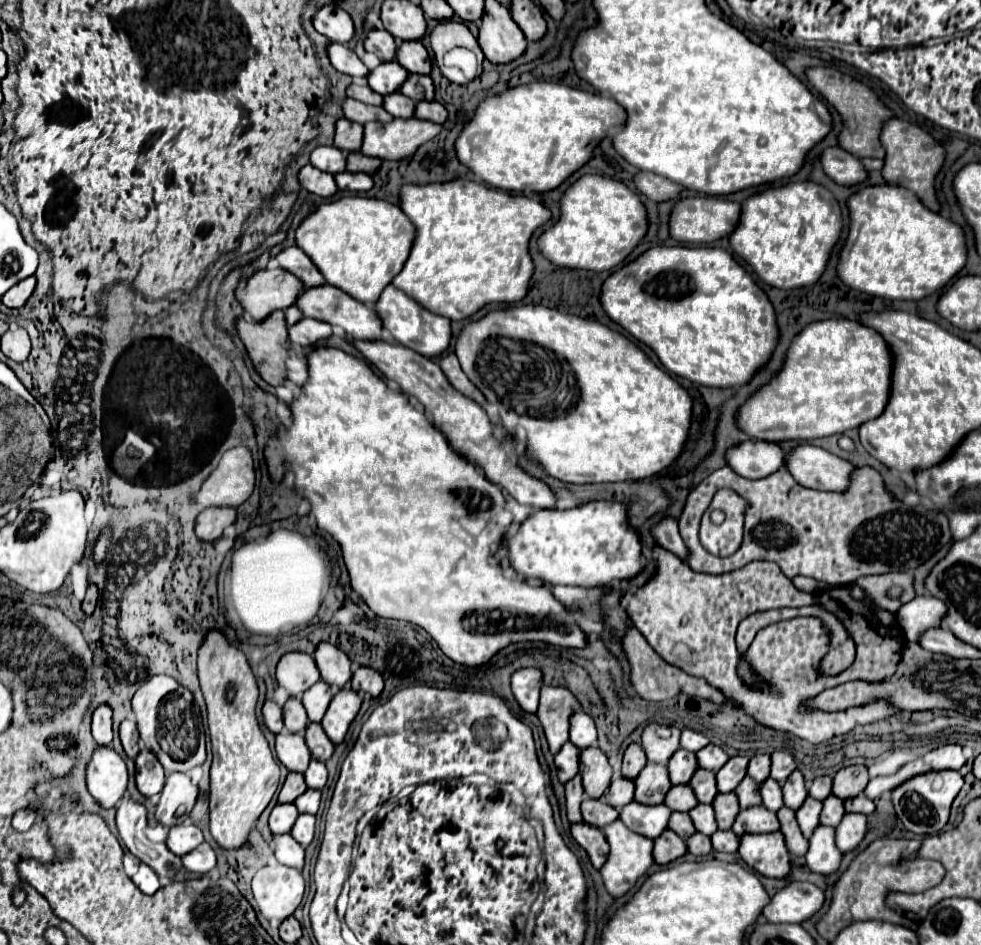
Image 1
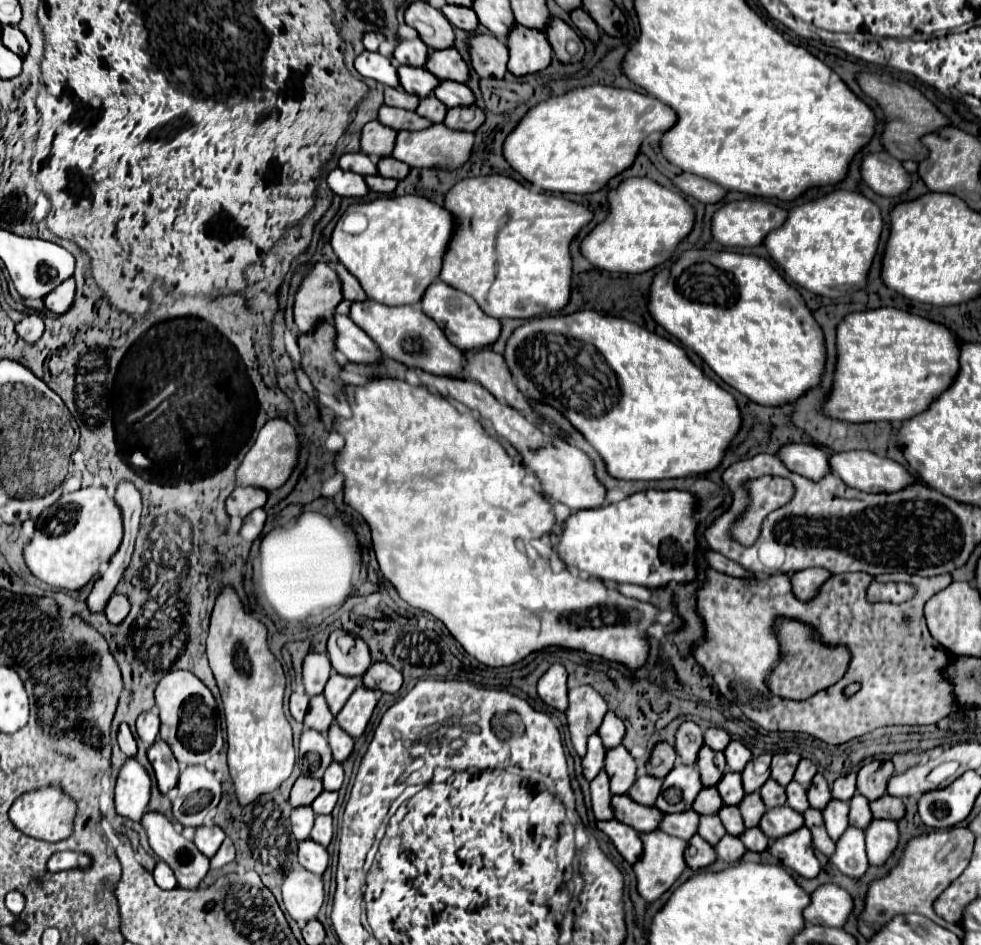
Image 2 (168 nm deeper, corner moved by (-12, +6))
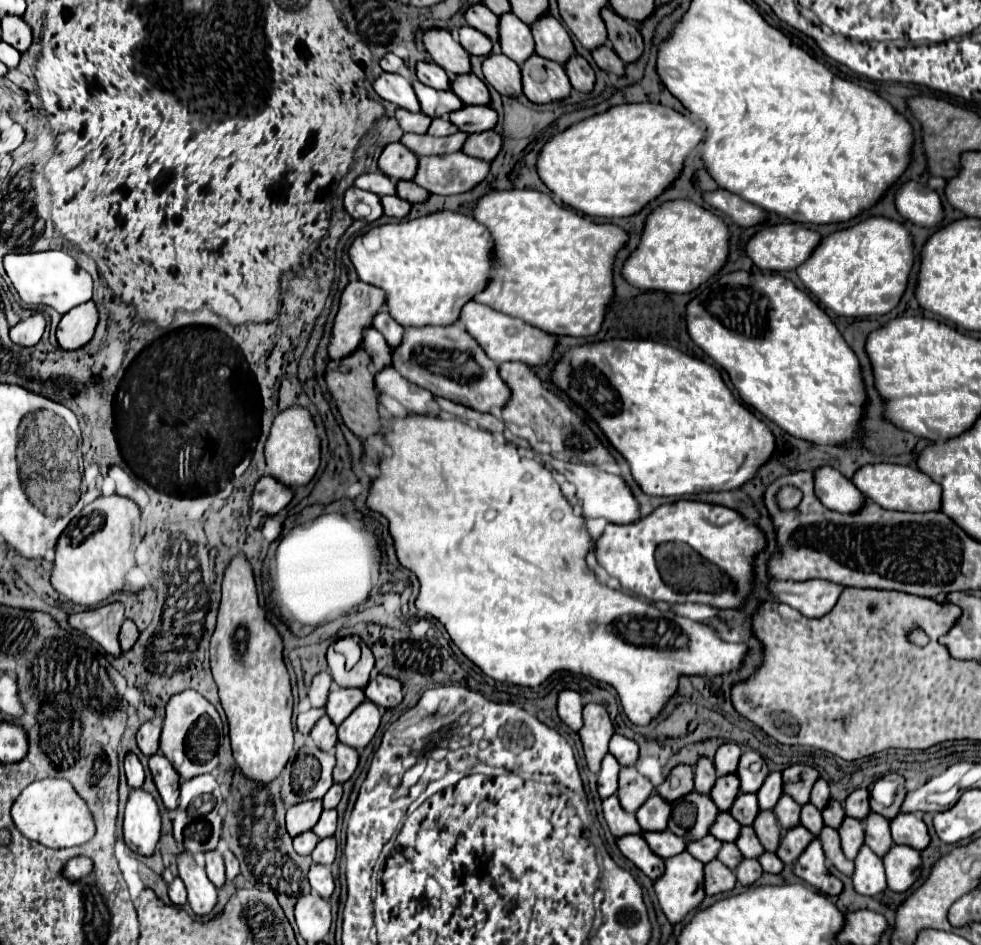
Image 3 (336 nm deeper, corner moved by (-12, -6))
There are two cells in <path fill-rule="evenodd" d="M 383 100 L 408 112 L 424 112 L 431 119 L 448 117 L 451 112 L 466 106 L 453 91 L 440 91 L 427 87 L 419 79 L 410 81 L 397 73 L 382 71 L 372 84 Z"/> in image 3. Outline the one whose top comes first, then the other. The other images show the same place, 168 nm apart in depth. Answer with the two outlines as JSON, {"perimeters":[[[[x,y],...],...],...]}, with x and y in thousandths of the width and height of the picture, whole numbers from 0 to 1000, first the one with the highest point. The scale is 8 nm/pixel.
{"perimeters":[[[[389,75],[386,83],[379,89],[380,94],[390,106],[399,108],[406,114],[412,114],[416,119],[428,119],[429,112],[426,102],[420,91],[420,86],[413,84],[405,77]]],[[[427,84],[420,86],[420,91],[426,102],[429,117],[439,126],[457,124],[460,119],[475,112],[462,96],[443,95],[429,88]]]]}

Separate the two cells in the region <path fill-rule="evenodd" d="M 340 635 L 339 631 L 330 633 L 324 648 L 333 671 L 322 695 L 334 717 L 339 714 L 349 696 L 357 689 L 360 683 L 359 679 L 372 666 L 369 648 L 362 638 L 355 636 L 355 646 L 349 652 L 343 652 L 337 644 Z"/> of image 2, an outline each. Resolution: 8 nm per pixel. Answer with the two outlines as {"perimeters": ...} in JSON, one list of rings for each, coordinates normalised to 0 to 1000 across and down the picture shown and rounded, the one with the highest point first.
{"perimeters":[[[[338,669],[332,677],[330,689],[333,691],[340,711],[350,715],[369,717],[379,705],[379,697],[374,681],[369,675],[362,673],[362,684],[356,690],[346,686],[348,669]]],[[[338,710],[328,735],[331,738],[333,747],[340,759],[346,756],[348,749],[354,744],[356,737],[364,729],[366,723],[366,717],[350,715],[345,711]]]]}

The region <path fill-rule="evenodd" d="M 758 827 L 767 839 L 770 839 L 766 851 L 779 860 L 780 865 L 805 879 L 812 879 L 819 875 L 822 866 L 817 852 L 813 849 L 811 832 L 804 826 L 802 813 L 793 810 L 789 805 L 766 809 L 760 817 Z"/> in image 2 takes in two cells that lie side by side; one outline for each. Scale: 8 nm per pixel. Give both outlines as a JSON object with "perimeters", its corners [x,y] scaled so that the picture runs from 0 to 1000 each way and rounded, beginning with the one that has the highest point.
{"perimeters":[[[[804,852],[781,856],[773,872],[774,877],[785,890],[804,884],[817,874],[820,874],[818,860],[808,857]]],[[[821,874],[785,890],[781,901],[794,910],[795,915],[821,930],[831,929],[838,920],[829,898],[827,880]]]]}

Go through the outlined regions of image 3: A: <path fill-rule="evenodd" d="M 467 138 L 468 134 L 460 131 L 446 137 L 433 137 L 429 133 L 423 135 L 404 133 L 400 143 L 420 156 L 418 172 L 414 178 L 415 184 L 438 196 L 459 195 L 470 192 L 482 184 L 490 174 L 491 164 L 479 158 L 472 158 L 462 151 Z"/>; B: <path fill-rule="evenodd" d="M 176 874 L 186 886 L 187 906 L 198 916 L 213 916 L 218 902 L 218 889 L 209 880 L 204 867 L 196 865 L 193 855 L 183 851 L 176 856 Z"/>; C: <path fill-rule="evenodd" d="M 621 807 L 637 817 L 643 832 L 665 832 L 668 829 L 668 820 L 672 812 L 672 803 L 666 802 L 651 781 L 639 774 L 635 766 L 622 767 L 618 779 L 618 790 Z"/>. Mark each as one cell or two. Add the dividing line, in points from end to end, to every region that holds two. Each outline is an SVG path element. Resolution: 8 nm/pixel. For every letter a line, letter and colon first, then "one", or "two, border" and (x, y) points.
A: two, border (462, 151), (441, 155), (423, 155), (420, 157)
B: one
C: two, border (656, 793), (645, 802), (635, 813)

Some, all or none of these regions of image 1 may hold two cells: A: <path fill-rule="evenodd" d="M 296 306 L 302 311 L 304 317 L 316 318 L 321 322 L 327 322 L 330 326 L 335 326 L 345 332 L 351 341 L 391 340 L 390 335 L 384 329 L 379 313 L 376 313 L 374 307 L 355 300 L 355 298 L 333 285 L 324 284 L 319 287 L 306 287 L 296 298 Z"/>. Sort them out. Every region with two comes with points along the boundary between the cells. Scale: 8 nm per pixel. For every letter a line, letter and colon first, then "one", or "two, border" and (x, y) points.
A: one

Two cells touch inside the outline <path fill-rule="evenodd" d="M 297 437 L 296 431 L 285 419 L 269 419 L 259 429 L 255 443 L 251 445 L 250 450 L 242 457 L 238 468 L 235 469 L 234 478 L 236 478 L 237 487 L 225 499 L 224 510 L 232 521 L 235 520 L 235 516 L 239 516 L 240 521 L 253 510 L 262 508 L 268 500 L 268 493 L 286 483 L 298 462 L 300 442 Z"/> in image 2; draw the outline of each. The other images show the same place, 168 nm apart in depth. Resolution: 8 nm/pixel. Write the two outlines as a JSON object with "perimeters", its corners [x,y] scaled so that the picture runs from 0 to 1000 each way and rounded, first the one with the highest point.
{"perimeters":[[[[291,443],[272,444],[264,454],[260,469],[256,471],[255,476],[247,484],[243,495],[240,496],[239,506],[241,506],[242,514],[260,515],[273,522],[288,514],[304,489],[306,468],[303,462],[302,456]]],[[[260,515],[239,516],[238,521],[229,528],[228,540],[234,549],[240,550],[240,546],[244,546],[243,550],[250,549],[258,540],[267,538],[271,529],[273,529],[273,521],[265,520]]]]}

